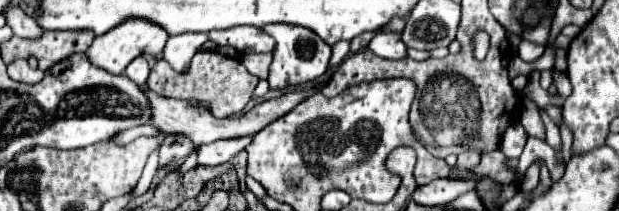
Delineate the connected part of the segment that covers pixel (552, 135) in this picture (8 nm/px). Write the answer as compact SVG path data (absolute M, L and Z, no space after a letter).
M543 111L541 113L543 117L543 123L545 123L545 129L547 129L547 143L555 149L555 151L561 151L563 145L561 145L561 139L559 139L559 127L549 119L549 115Z

